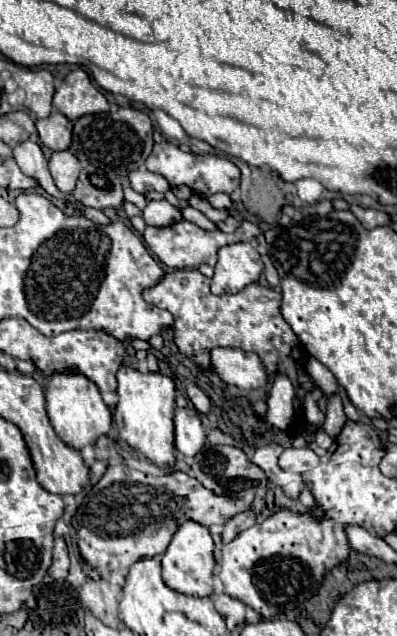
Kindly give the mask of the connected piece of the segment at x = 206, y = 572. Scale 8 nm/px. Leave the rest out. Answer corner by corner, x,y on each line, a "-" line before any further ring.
183,522
179,530
173,534
167,550
161,556
161,568
163,568
163,582
185,596
209,596
213,588
213,540
205,526
197,522

